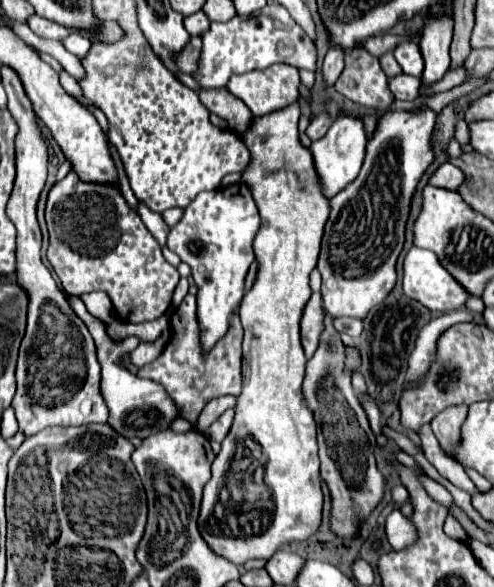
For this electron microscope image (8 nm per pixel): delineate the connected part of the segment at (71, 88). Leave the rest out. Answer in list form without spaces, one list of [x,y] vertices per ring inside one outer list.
[[[63,70],[59,74],[59,76],[60,76],[60,83],[67,93],[75,96],[84,104],[96,108],[96,106],[91,101],[89,101],[84,97],[81,87],[71,75],[69,75],[65,70]]]

